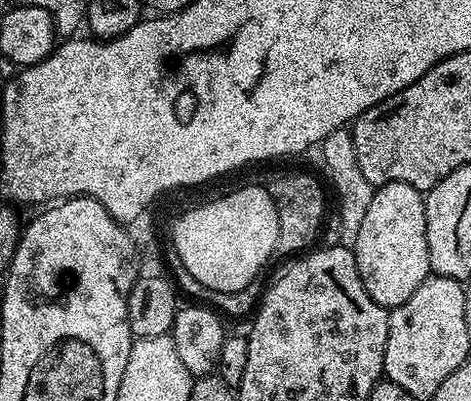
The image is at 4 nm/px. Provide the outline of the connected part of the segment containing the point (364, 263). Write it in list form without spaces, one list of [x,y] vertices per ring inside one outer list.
[[[391,180],[373,191],[354,245],[358,274],[366,294],[389,310],[402,306],[430,275],[430,254],[426,242],[424,196],[406,182]]]

